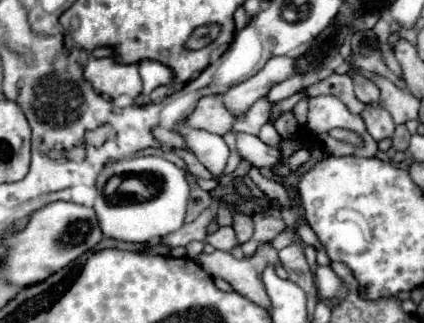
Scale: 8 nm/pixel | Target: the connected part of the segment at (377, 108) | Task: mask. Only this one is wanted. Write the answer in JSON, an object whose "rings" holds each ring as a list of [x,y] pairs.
{"rings":[[[369,103],[365,105],[365,109],[361,111],[361,117],[365,121],[365,127],[369,131],[369,135],[375,141],[381,141],[385,137],[391,137],[395,131],[395,123],[391,119],[391,115],[377,103]]]}

